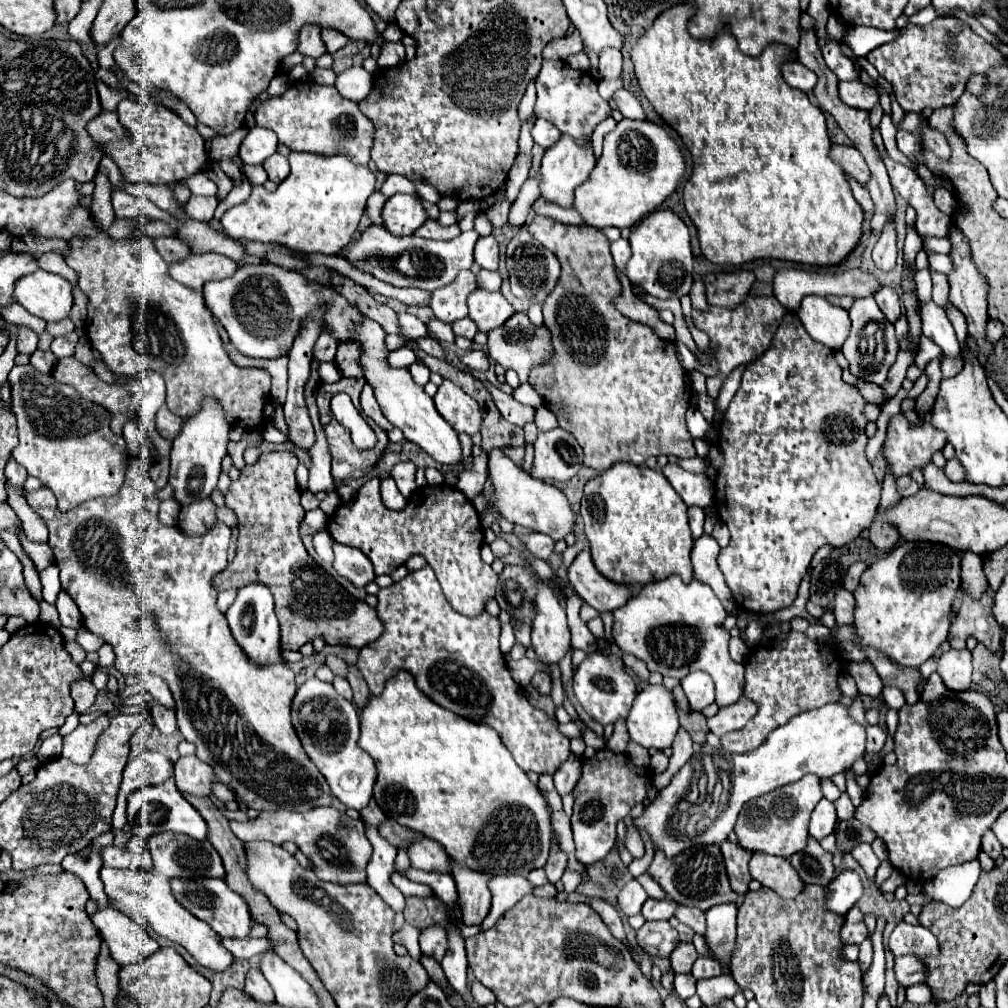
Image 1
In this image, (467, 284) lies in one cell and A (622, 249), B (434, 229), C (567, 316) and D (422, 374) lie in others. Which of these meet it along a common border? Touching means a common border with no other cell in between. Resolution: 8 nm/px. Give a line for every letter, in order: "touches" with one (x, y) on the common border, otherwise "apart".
A: apart
B: apart
C: apart
D: apart

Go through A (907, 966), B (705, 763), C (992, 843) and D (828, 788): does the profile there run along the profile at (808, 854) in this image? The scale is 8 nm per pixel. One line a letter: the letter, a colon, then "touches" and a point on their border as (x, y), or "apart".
A: apart
B: apart
C: apart
D: apart

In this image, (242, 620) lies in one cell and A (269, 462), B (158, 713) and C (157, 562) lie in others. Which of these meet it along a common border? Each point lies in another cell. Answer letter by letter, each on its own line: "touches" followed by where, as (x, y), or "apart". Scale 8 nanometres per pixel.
A: touches (273, 604)
B: apart
C: touches (243, 651)

